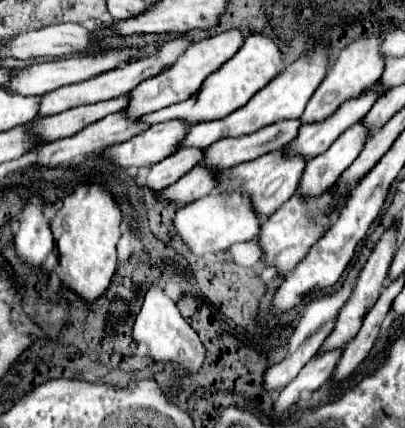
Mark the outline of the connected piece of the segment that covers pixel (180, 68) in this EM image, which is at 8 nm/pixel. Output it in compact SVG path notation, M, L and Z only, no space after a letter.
M229 30L229 32L223 32L223 34L215 34L211 38L199 40L199 42L191 42L189 48L185 50L185 54L181 54L171 66L163 68L157 76L147 78L137 88L133 88L131 92L125 94L129 98L129 104L123 110L125 116L127 118L139 118L141 114L149 114L149 112L161 110L165 106L183 102L185 98L189 98L191 94L195 94L199 90L199 86L203 84L203 80L211 72L221 68L241 48L243 40L245 38L243 38L243 34L239 30Z

